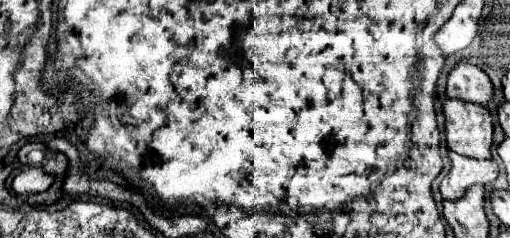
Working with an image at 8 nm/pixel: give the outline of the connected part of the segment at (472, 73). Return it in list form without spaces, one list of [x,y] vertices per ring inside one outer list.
[[[461,59],[449,73],[447,97],[485,105],[493,97],[493,85],[483,69],[467,59]]]

